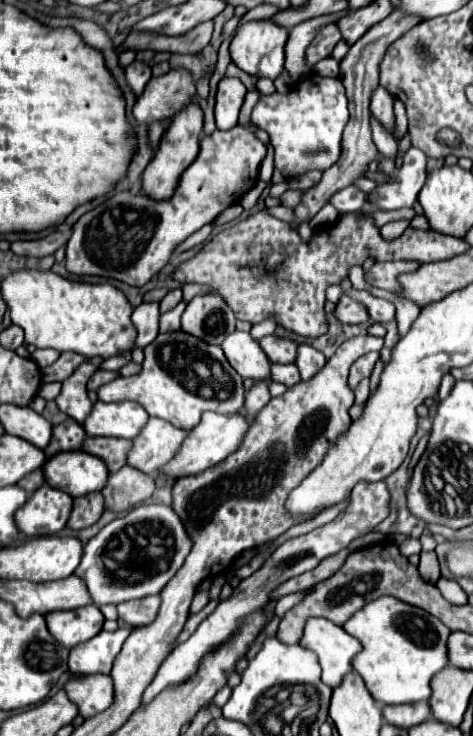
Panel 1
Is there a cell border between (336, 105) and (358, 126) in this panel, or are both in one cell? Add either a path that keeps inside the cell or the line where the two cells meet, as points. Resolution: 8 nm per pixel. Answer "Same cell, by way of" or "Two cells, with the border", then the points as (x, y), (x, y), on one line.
Two cells, with the border (320, 173), (326, 171), (340, 159), (341, 139), (350, 117), (346, 87), (341, 77), (339, 77)

